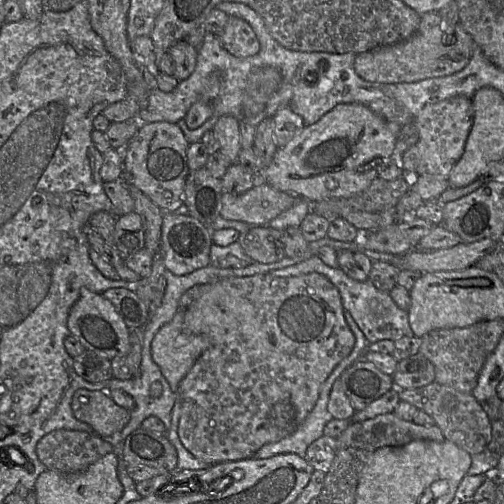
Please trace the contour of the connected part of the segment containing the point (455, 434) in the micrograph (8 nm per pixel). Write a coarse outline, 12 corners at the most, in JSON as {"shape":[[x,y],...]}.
{"shape":[[436,382],[399,390],[471,455],[487,451],[492,421],[471,393]]}

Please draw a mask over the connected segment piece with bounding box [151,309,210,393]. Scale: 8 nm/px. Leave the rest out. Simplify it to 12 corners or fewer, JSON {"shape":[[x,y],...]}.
{"shape":[[179,309],[151,343],[174,393],[208,338],[184,331]]}

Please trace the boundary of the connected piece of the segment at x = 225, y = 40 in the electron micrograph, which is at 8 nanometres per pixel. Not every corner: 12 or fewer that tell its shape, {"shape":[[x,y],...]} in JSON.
{"shape":[[229,16],[217,37],[236,57],[253,56],[260,42],[252,27]]}

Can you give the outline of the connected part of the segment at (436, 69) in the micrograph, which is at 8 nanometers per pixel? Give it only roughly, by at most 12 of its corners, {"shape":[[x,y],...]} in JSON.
{"shape":[[439,12],[413,36],[357,54],[371,82],[417,82],[459,72],[473,38]]}

